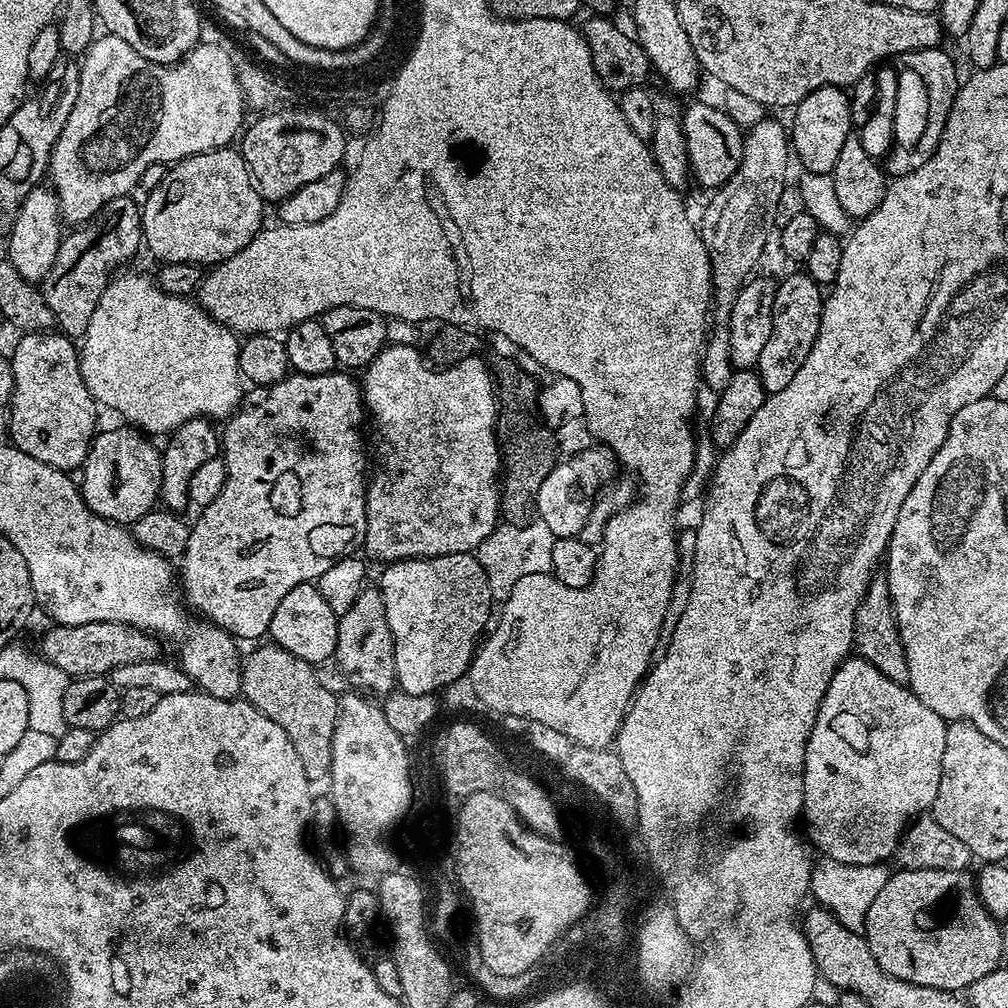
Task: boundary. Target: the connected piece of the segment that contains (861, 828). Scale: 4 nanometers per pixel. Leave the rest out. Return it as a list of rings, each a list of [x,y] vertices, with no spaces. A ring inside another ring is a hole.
[[[859,654],[849,655],[848,659],[840,663],[839,670],[833,674],[830,686],[820,703],[818,718],[814,722],[814,730],[810,730],[810,738],[806,742],[806,762],[804,763],[804,807],[802,809],[803,823],[808,823],[807,835],[812,835],[811,843],[821,848],[823,855],[838,862],[848,864],[883,864],[891,861],[896,854],[900,839],[904,837],[904,830],[917,816],[927,813],[932,807],[934,798],[938,794],[938,782],[942,778],[942,750],[946,750],[946,730],[948,724],[930,710],[915,696],[912,689],[890,682],[882,670],[874,670],[870,662],[866,662]]]

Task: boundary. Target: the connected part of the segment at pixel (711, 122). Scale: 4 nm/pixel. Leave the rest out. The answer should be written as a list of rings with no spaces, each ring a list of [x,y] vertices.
[[[692,104],[685,110],[680,120],[684,131],[684,145],[688,151],[688,162],[694,173],[694,180],[707,190],[715,190],[724,185],[738,170],[744,153],[745,133],[723,112],[712,104]]]

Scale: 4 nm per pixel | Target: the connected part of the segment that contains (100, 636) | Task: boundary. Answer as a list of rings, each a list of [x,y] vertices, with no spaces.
[[[86,622],[82,626],[53,623],[48,627],[52,628],[45,630],[44,637],[40,640],[38,652],[49,663],[58,666],[59,670],[64,670],[69,678],[108,676],[118,666],[133,664],[134,662],[146,662],[147,660],[158,660],[162,656],[162,652],[160,652],[161,641],[153,633],[144,632],[140,628],[122,622]]]

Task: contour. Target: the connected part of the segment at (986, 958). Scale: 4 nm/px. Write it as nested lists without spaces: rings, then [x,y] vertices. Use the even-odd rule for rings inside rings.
[[[905,868],[891,873],[886,886],[871,903],[865,914],[862,935],[870,946],[870,954],[886,970],[888,976],[918,986],[930,986],[938,990],[959,993],[966,990],[978,978],[986,978],[1001,967],[1006,953],[1002,950],[1002,928],[996,917],[991,916],[980,903],[976,882],[971,871],[916,870]]]

